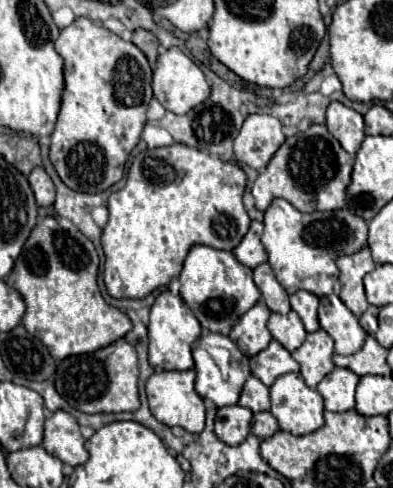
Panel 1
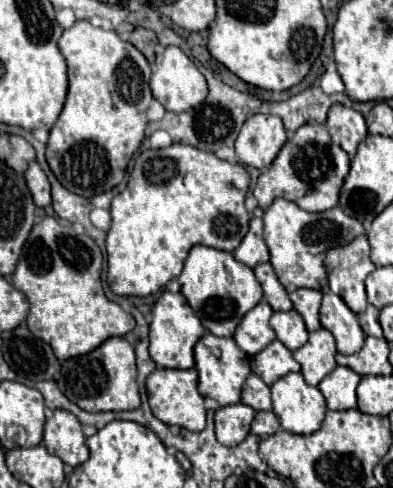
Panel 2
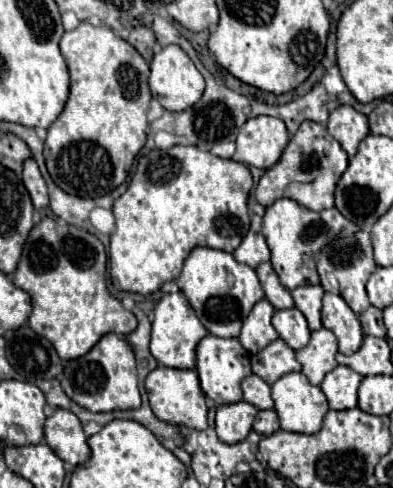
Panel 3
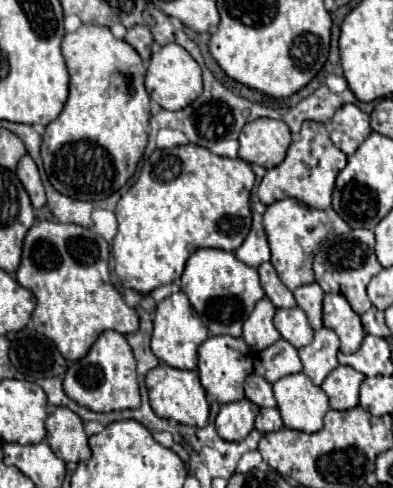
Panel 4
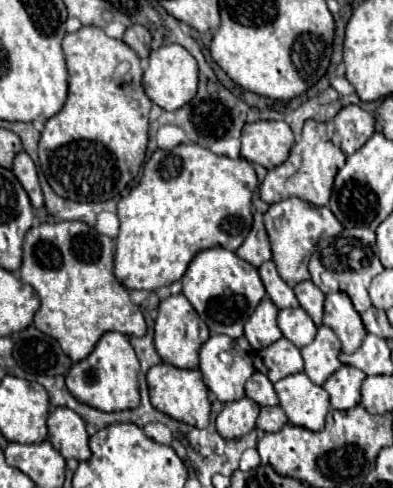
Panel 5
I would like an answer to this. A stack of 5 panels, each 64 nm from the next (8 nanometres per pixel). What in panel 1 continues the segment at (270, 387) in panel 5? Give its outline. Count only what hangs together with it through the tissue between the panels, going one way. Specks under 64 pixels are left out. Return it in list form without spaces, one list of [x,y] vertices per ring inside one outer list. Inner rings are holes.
[[[248,376],[242,394],[240,394],[240,406],[250,408],[252,412],[270,410],[270,392],[268,386],[264,386],[256,376]]]

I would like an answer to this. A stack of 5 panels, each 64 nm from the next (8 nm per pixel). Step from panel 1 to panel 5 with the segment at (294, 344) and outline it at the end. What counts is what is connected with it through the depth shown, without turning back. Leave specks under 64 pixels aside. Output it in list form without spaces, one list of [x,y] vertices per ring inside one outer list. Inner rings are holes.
[[[300,306],[280,310],[278,312],[278,328],[282,330],[284,338],[294,342],[298,348],[310,344],[316,336],[316,330],[318,330],[314,320]]]

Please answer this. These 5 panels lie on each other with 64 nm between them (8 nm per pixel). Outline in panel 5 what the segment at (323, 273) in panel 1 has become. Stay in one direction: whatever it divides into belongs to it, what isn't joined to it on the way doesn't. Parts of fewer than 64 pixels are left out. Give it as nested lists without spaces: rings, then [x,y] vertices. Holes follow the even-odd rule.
[[[296,196],[282,200],[278,204],[272,204],[268,208],[268,212],[264,214],[264,226],[268,230],[270,236],[270,244],[272,244],[272,260],[280,272],[280,276],[284,276],[284,280],[288,280],[288,286],[296,286],[302,280],[308,280],[308,268],[300,266],[302,260],[314,252],[318,238],[324,230],[332,228],[334,234],[338,234],[342,228],[342,224],[334,218],[334,214],[330,212],[330,208],[326,206],[314,206],[308,204],[306,200],[300,200]]]

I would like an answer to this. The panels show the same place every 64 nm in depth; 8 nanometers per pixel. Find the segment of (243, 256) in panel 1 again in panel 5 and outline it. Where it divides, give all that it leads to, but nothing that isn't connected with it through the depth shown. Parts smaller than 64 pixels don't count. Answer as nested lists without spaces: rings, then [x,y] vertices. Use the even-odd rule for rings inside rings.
[[[254,212],[254,224],[252,230],[248,234],[248,238],[244,240],[244,244],[236,250],[236,254],[246,260],[248,264],[252,264],[254,268],[260,268],[260,264],[268,262],[272,258],[272,250],[270,250],[270,240],[266,234],[266,228],[262,224],[262,214]]]

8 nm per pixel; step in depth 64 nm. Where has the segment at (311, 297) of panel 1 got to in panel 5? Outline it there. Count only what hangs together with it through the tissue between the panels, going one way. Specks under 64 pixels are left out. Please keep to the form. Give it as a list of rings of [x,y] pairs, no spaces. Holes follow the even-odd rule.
[[[304,280],[294,288],[294,292],[296,292],[300,306],[312,316],[316,326],[320,326],[322,324],[322,306],[324,306],[322,290],[318,286],[314,286],[312,280]]]

